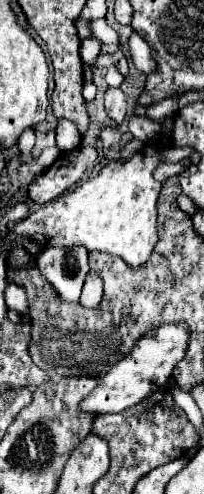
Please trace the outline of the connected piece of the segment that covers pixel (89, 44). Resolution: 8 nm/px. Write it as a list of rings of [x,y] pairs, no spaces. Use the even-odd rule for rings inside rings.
[[[95,37],[83,39],[81,41],[81,59],[85,63],[93,63],[97,59],[97,55],[101,53],[101,47],[103,47],[103,43],[99,39],[95,39]]]

